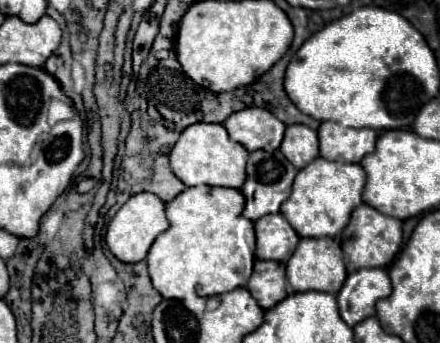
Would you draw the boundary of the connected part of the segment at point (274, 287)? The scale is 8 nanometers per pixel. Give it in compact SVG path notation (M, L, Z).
M256 260L254 272L248 282L250 294L254 294L256 302L268 310L276 306L282 298L286 298L286 276L284 276L284 264L282 262L270 262L270 260Z

